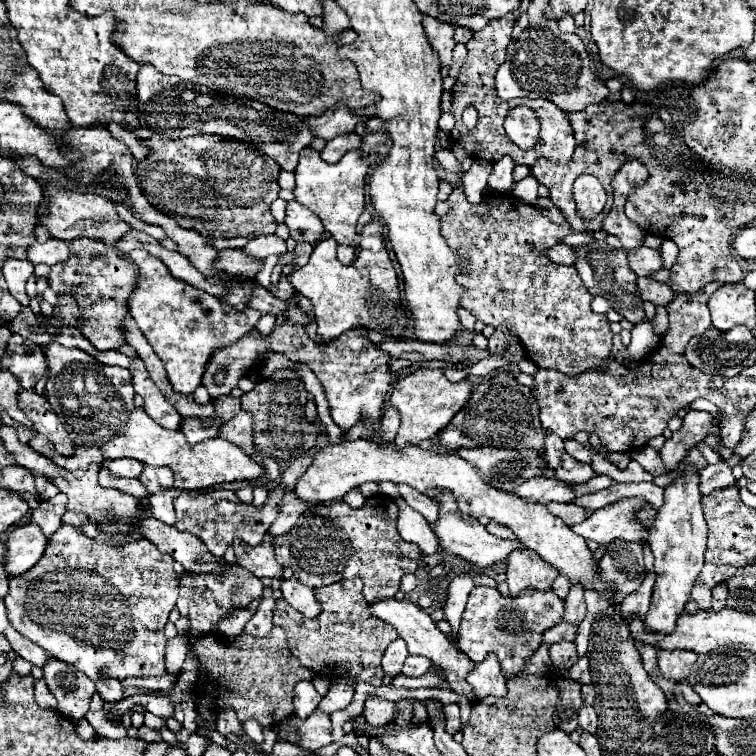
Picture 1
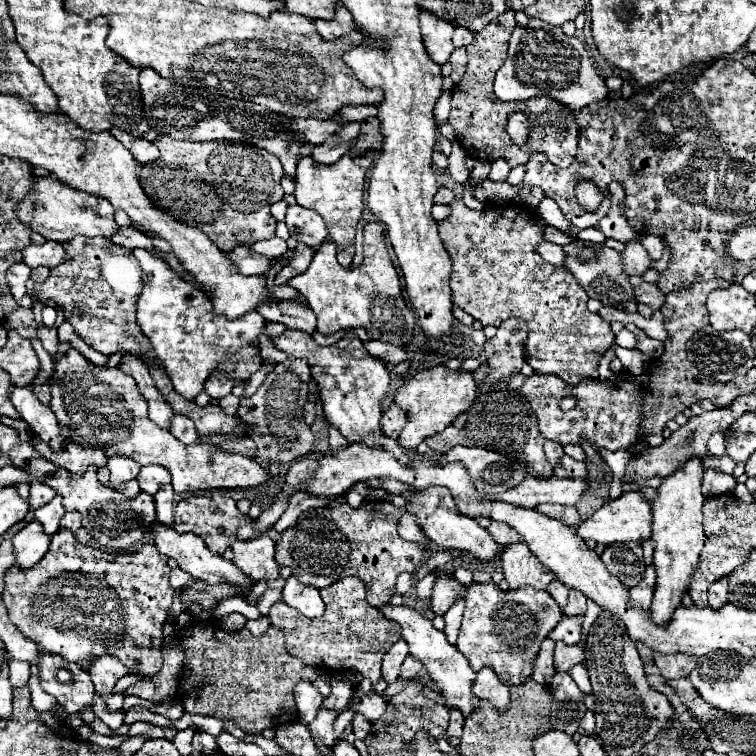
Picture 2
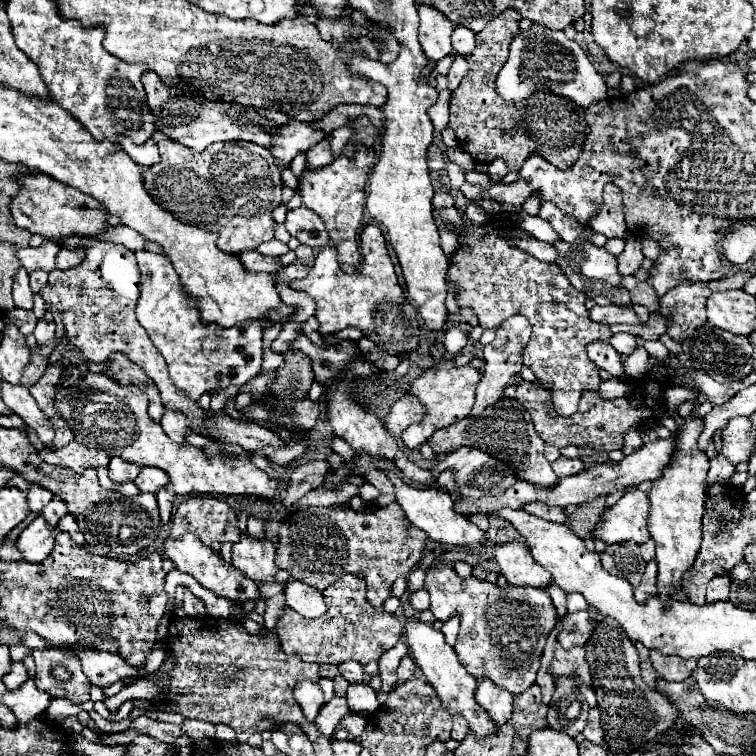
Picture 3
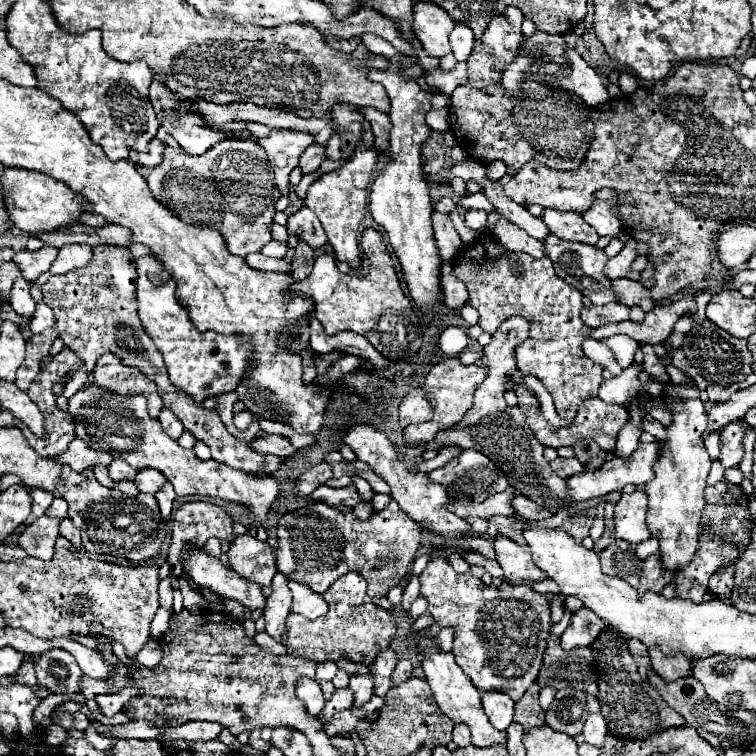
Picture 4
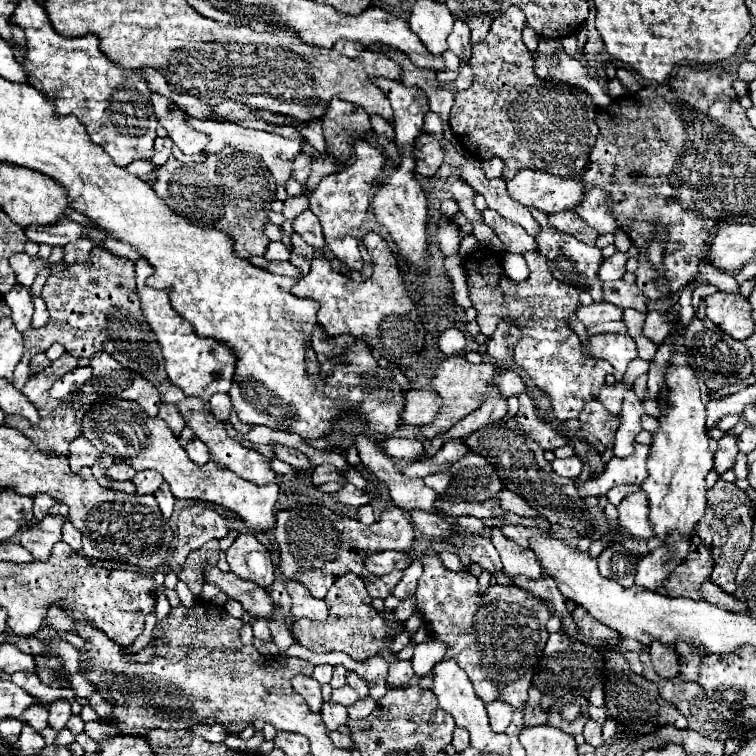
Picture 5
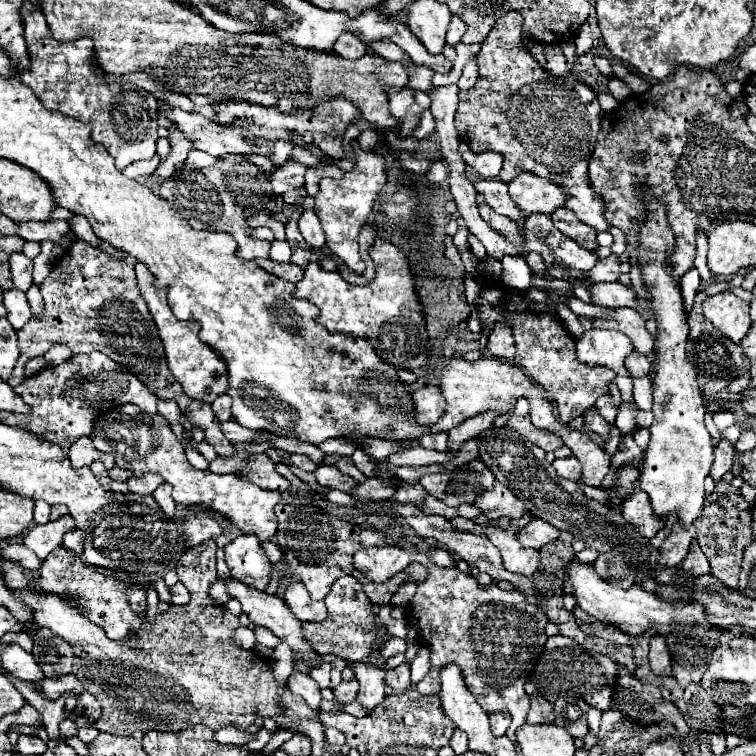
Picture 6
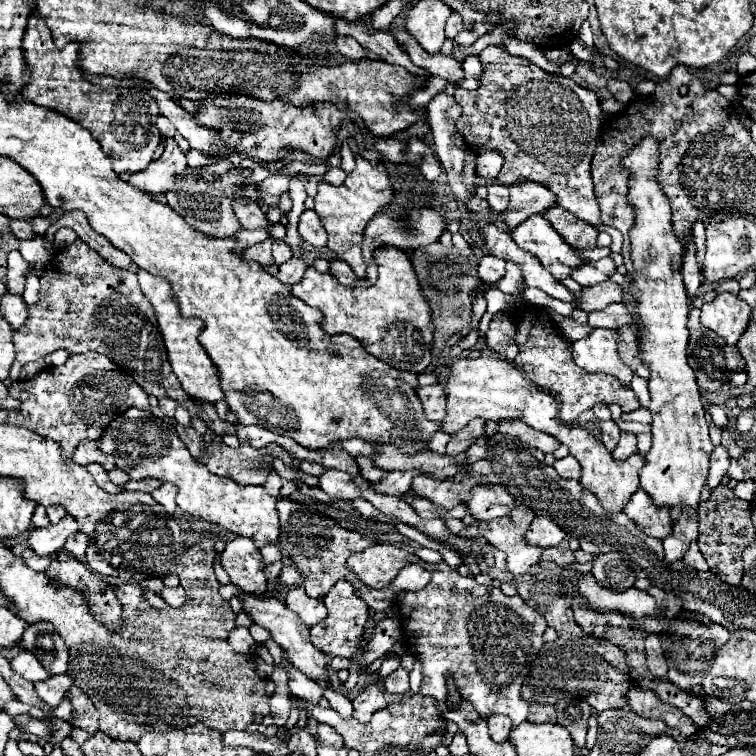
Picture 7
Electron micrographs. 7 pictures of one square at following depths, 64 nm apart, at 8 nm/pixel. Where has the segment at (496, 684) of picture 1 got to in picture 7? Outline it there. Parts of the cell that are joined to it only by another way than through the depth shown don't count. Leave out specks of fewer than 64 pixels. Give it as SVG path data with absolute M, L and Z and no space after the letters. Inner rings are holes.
M490 716L488 730L490 730L490 736L494 742L504 742L510 736L512 720L508 720L508 716Z

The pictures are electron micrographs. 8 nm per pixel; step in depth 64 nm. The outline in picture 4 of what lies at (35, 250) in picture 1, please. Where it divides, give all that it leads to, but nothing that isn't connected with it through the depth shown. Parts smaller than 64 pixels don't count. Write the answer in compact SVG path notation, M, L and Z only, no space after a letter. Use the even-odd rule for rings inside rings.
M44 246L40 250L36 250L36 252L30 252L30 250L16 252L12 256L12 262L20 268L24 280L34 282L40 274L50 270L50 264L56 260L56 256L58 256L58 248Z

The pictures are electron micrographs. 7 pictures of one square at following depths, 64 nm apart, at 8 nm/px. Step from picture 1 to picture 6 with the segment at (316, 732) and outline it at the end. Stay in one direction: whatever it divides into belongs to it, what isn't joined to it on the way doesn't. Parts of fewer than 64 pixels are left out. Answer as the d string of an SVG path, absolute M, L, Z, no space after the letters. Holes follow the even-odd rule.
M356 678L350 680L350 682L340 682L334 690L334 696L338 702L352 702L356 698L356 692L358 692L358 684L356 684Z

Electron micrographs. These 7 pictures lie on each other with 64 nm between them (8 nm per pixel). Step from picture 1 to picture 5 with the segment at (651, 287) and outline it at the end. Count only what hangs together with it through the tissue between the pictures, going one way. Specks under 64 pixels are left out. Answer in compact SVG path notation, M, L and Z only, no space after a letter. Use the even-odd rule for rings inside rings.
M616 280L612 284L604 284L604 302L610 302L618 308L634 308L638 312L644 312L648 298L638 290L636 284Z

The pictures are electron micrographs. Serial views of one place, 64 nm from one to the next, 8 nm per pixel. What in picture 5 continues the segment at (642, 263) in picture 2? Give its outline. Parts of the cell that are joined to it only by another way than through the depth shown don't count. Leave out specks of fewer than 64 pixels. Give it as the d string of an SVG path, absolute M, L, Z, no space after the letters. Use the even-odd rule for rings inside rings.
M616 252L610 258L604 260L604 264L600 264L600 280L608 282L608 280L620 280L624 274L624 264L626 264L628 256L624 252Z

